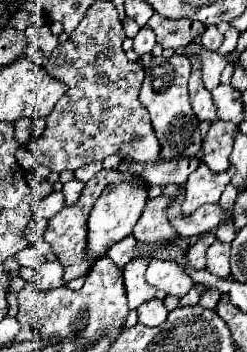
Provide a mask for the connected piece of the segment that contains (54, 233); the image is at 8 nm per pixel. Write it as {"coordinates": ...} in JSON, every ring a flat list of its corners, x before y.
{"coordinates":[[92,177,86,183,80,201,70,207,64,207,56,217,50,219,50,223,46,227,46,241,52,245,56,257,60,259,60,263,64,267,64,281,70,281,74,277,82,277,90,269,90,261,86,257,86,237,88,237,86,219,88,219,88,213,92,211,92,203,96,199,98,199,98,177]]}

